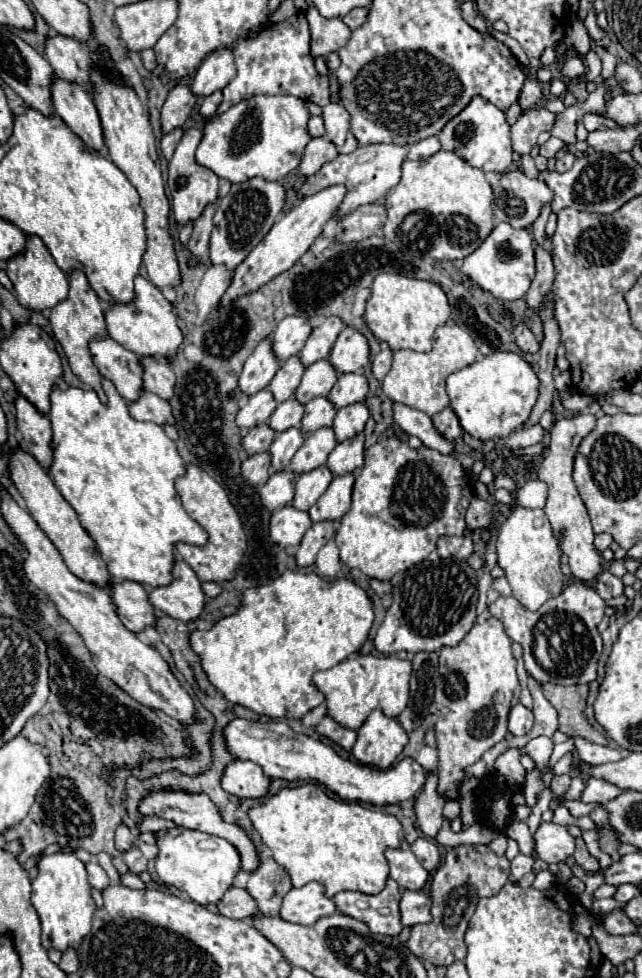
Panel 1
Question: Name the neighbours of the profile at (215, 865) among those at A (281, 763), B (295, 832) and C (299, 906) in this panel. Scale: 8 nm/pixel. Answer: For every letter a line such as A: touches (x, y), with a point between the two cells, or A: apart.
A: apart
B: apart
C: apart

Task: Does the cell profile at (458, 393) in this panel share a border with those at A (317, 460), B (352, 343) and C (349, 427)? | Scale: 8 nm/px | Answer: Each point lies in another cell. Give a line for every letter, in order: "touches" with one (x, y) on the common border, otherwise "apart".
A: apart
B: apart
C: apart

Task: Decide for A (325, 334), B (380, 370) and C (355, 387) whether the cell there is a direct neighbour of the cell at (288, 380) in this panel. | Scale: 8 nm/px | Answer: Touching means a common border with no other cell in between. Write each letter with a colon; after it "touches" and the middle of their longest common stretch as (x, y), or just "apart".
A: touches (301, 361)
B: apart
C: apart

